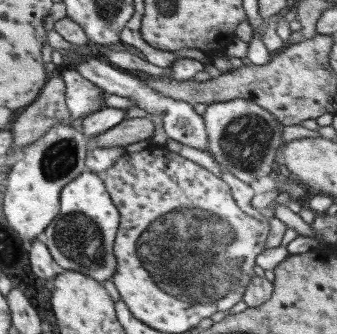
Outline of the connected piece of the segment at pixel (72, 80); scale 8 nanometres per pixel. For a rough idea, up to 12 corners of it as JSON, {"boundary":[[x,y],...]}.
{"boundary":[[66,69],[64,102],[72,119],[101,109],[107,95]]}

